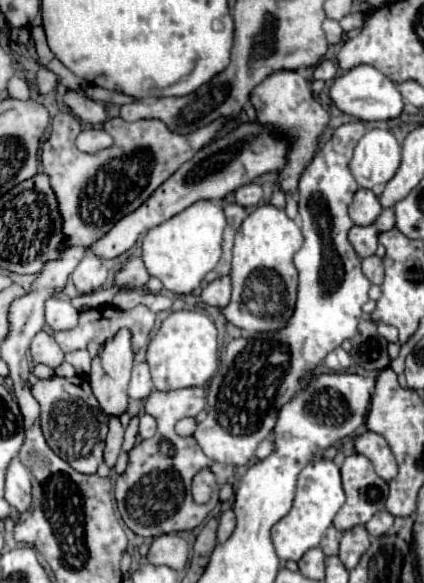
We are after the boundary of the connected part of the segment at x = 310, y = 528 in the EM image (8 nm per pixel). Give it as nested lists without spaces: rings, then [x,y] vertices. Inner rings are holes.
[[[320,460],[308,464],[300,472],[292,510],[278,524],[272,526],[272,542],[278,558],[298,562],[304,556],[304,552],[316,548],[322,540],[322,534],[332,524],[336,512],[342,508],[342,504],[344,504],[344,492],[340,482],[340,468],[332,460]]]

